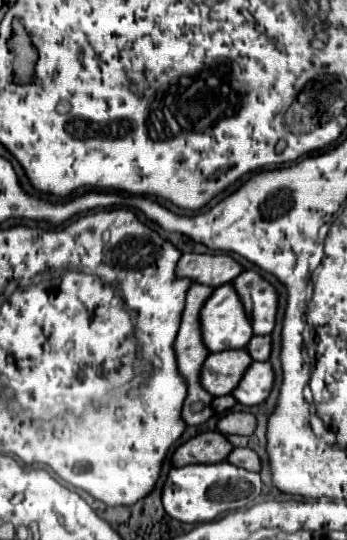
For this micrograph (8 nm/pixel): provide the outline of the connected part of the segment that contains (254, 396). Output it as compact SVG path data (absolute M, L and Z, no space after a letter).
M254 361L232 393L242 405L258 405L268 399L274 387L274 369L268 361Z

